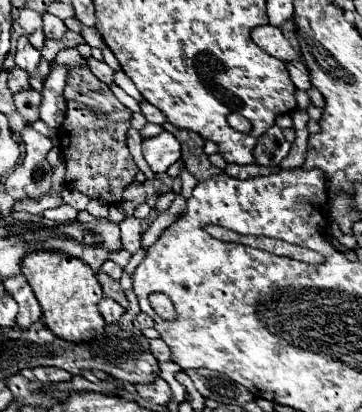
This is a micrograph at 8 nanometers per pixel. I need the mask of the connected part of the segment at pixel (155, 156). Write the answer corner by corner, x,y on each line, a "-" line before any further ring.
166,130
158,136
146,138
142,148
146,162
156,174
166,172
168,166
172,166
180,158
180,142

